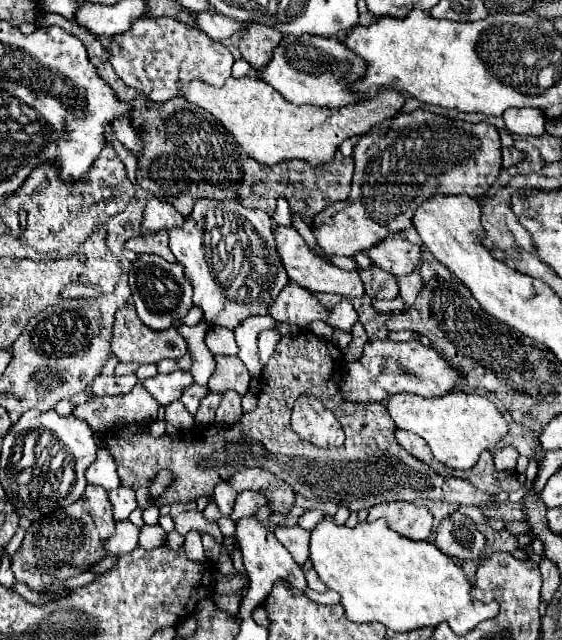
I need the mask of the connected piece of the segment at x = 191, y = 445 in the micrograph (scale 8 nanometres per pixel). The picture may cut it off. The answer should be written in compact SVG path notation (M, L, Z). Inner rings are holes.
M301 332L299 336L281 336L281 340L275 346L275 354L269 358L267 366L261 372L261 392L257 397L257 408L253 412L243 414L243 420L231 428L219 428L219 426L209 426L209 428L191 428L187 432L177 432L173 436L163 434L161 438L153 438L149 434L149 428L143 424L131 424L127 428L119 428L109 434L105 434L99 444L111 452L117 464L117 474L121 478L123 486L129 486L137 492L137 502L139 508L143 510L149 502L149 482L157 476L159 470L169 468L175 472L177 482L159 498L159 504L173 504L173 502L195 502L199 496L211 496L215 490L215 484L219 480L229 480L235 472L243 468L263 468L275 476L279 476L283 482L287 482L297 494L301 494L307 500L331 500L337 504L345 504L349 510L367 510L375 504L381 502L421 502L421 500L441 500L449 504L459 504L459 506L471 506L471 508L495 508L495 496L471 486L467 480L455 478L455 476L439 476L431 468L427 468L423 462L415 460L409 456L395 440L395 424L389 418L387 410L383 404L359 404L351 406L339 396L339 384L335 380L335 364L339 360L341 352L335 348L331 342L317 338L311 332ZM301 394L313 394L319 398L335 416L343 416L343 430L345 430L345 444L339 450L333 452L323 452L317 446L307 444L305 440L299 440L299 436L291 430L289 418L295 400Z

